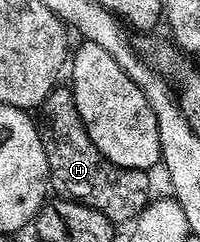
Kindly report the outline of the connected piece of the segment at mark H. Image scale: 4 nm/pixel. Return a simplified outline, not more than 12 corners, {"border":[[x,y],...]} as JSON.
{"border":[[69,87],[44,98],[38,132],[59,197],[129,225],[149,171],[116,166],[88,138]]}

